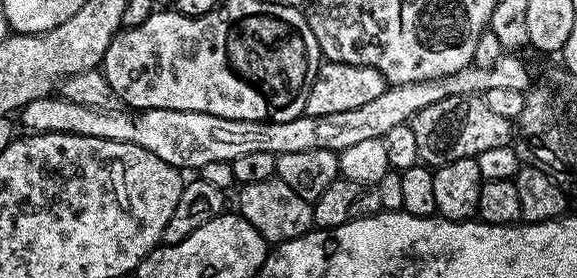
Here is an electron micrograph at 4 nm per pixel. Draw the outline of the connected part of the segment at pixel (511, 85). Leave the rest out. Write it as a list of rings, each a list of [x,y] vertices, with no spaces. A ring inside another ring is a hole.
[[[503,53],[489,68],[467,66],[452,77],[437,77],[434,81],[418,81],[404,85],[392,85],[377,99],[353,111],[337,111],[333,115],[309,115],[304,113],[288,121],[250,121],[249,119],[221,119],[217,115],[205,115],[197,111],[173,111],[172,109],[141,109],[138,111],[105,111],[73,103],[62,95],[48,95],[33,99],[18,110],[17,121],[28,134],[72,133],[82,137],[109,139],[117,143],[133,143],[169,163],[180,171],[198,171],[205,163],[235,161],[237,155],[252,151],[269,151],[273,154],[289,151],[333,151],[341,154],[343,149],[356,146],[365,139],[384,138],[398,124],[408,124],[429,103],[454,96],[481,95],[496,88],[515,89],[526,92],[532,84],[528,67],[511,53]]]

